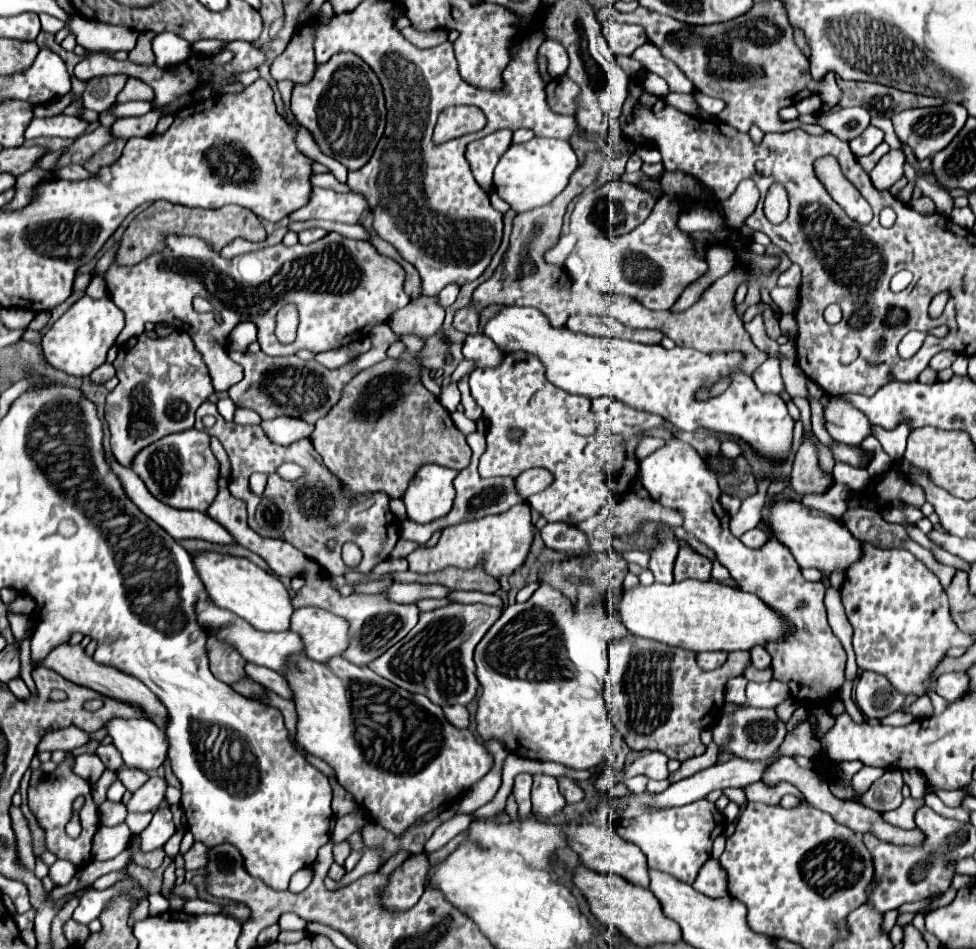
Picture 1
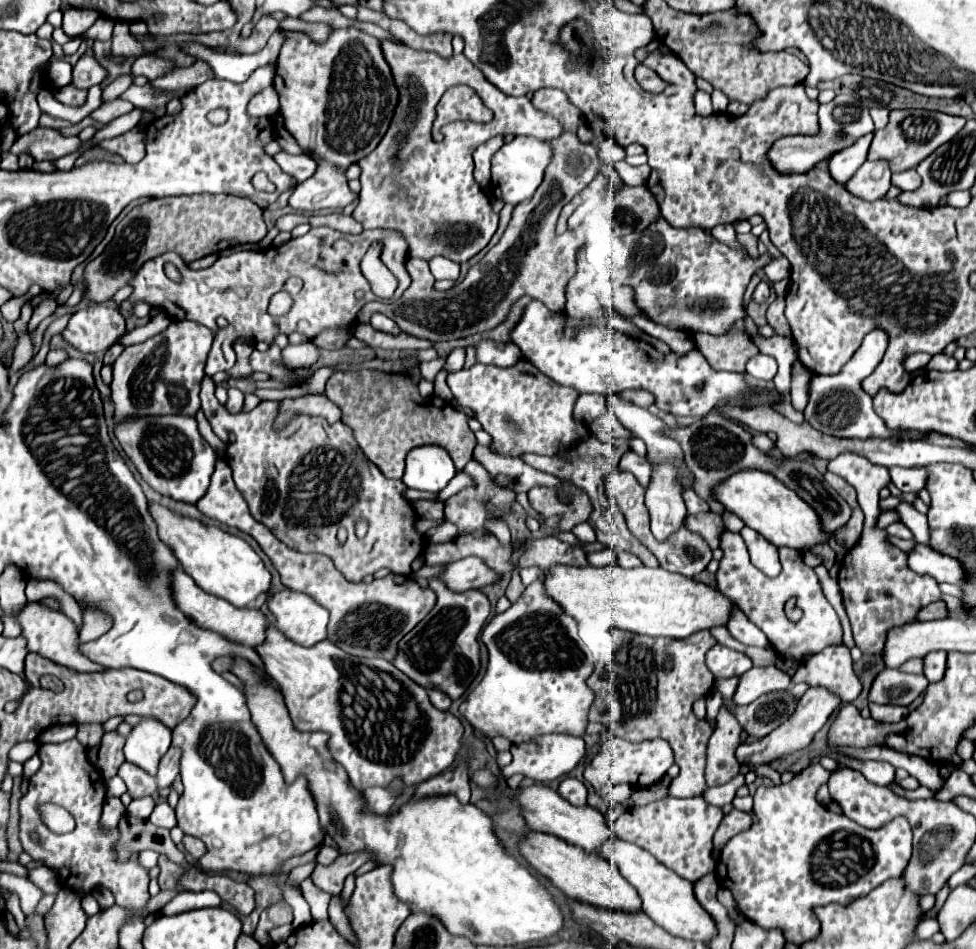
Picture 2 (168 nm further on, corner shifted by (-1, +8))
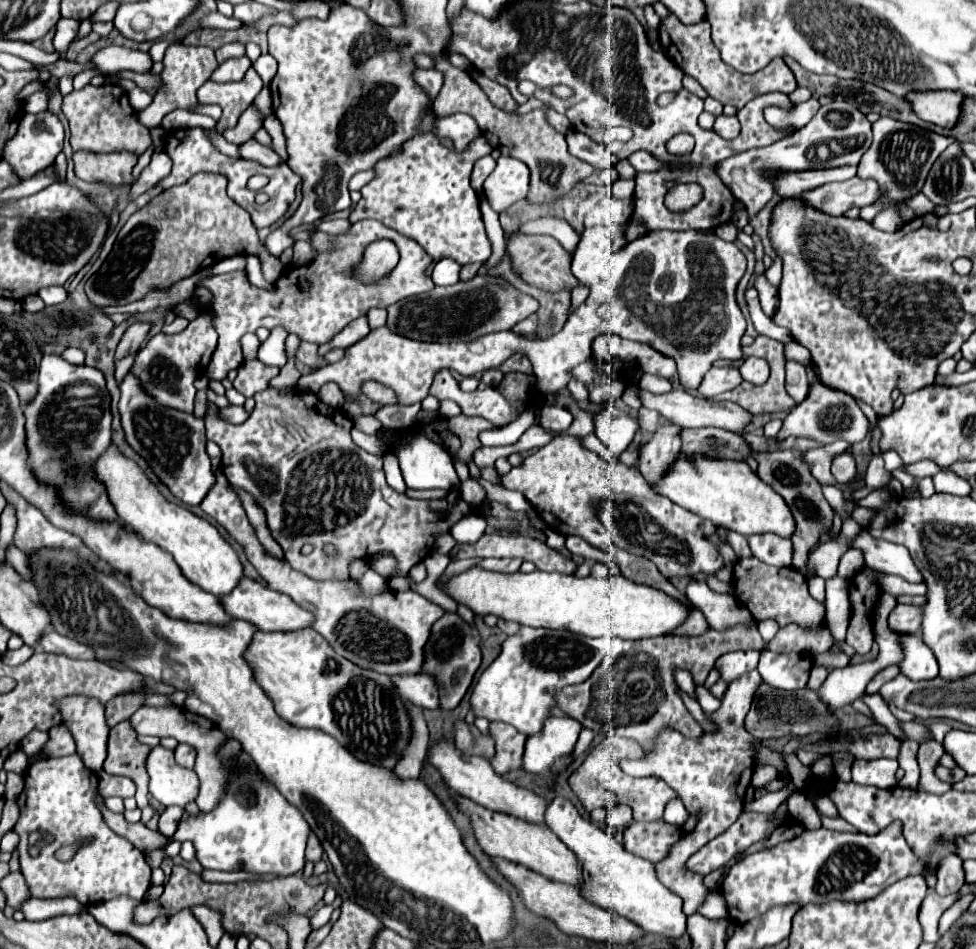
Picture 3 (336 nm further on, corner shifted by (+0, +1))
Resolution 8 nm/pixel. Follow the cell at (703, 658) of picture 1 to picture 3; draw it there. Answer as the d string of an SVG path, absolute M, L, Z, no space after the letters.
M734 651L734 653L726 653L716 661L716 669L720 671L720 679L730 683L738 677L742 677L744 673L750 673L752 669L756 669L758 665L758 651Z

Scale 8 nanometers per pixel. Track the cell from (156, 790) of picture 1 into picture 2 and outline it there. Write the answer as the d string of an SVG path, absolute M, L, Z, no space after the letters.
M169 748L169 752L163 756L157 772L157 786L159 788L169 788L179 774L179 758L181 758L181 748Z

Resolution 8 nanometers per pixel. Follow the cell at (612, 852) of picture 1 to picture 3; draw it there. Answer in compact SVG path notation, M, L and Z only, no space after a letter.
M440 741L436 747L432 747L430 751L430 763L444 775L446 783L462 797L490 809L490 811L498 811L498 813L506 813L518 819L524 819L528 823L536 823L536 825L546 825L546 809L548 809L548 799L542 795L536 795L524 787L518 787L514 783L510 783L508 779L504 779L502 775L498 775L492 765L486 759L480 757L472 757L472 759L464 759L464 755L460 755L460 751L456 751L452 741Z

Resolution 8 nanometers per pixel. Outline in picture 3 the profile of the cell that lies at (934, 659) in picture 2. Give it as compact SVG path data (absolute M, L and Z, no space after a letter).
M902 635L902 647L904 647L904 661L900 663L900 669L906 677L912 681L926 681L938 677L938 663L932 655L930 647L922 641L918 635Z

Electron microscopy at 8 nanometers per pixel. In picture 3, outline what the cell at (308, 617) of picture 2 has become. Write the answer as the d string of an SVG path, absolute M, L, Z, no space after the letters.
M244 579L244 583L240 583L238 591L232 591L232 595L228 595L228 599L220 599L224 603L224 607L228 607L228 611L232 611L232 615L236 615L236 619L244 619L250 623L256 623L258 629L262 631L282 631L282 633L290 633L290 631L300 631L306 627L312 627L314 623L314 615L306 609L302 609L300 605L296 605L288 595L278 593L270 587L264 587L252 579Z

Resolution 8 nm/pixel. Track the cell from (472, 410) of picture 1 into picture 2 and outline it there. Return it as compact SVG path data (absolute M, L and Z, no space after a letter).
M479 342L477 344L477 360L493 366L515 366L521 360L521 350L515 344L497 344L497 342Z

